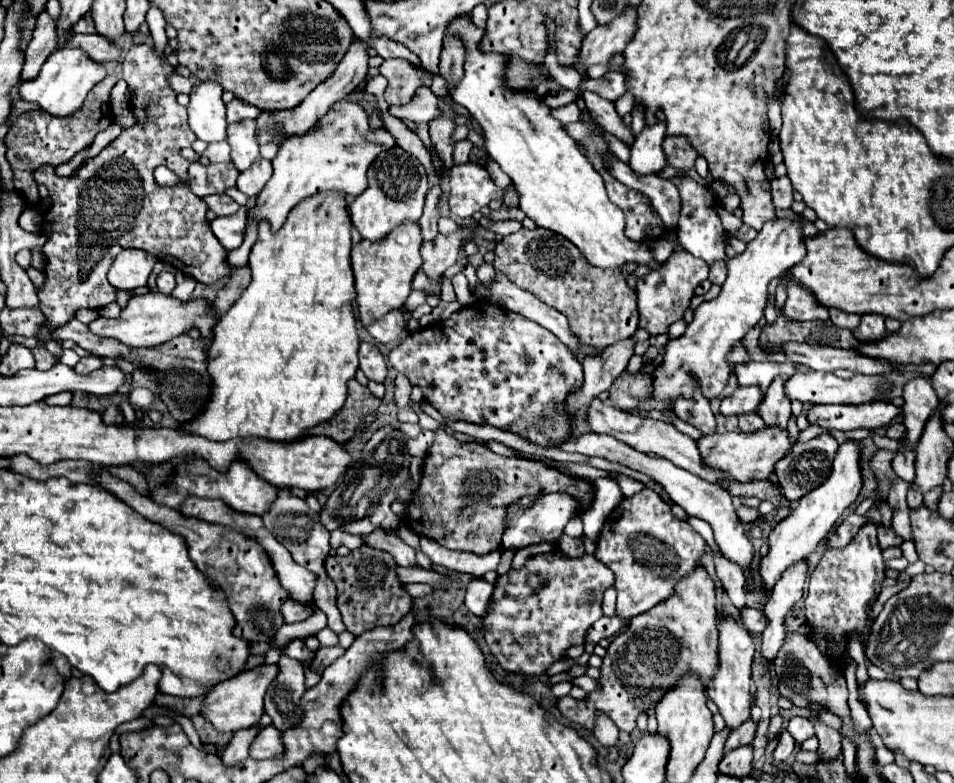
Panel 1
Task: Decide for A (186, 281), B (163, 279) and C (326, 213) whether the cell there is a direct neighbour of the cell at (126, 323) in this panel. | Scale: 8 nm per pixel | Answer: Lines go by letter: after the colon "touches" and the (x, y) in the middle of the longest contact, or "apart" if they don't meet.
A: touches (179, 299)
B: touches (164, 293)
C: touches (216, 324)

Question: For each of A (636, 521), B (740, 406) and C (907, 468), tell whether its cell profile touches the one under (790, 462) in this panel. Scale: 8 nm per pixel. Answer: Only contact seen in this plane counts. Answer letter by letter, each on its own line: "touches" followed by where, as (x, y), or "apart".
A: apart
B: apart
C: apart

